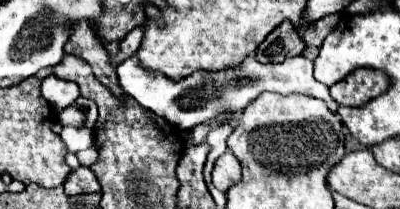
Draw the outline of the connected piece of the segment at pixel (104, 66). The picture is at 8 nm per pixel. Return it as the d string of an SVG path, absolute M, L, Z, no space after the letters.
M82 21L80 25L74 27L74 31L70 35L70 41L64 47L64 53L84 59L92 67L92 71L100 79L100 83L104 83L116 97L122 97L124 91L118 85L116 69L112 67L110 55L104 49L98 35L94 33L94 29L86 21Z

